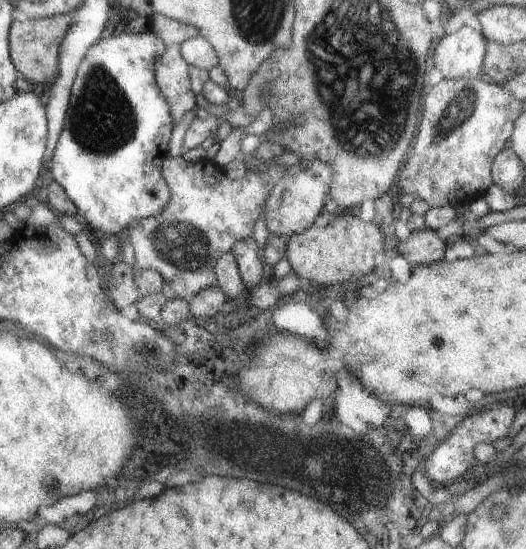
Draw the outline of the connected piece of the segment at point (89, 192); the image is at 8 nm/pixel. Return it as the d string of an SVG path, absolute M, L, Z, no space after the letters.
M120 30L113 32L111 36L106 38L99 37L85 52L85 56L81 58L79 66L71 83L67 108L65 110L65 116L63 118L63 128L57 138L55 148L49 158L49 176L55 181L65 193L65 196L75 205L77 213L81 215L81 221L86 226L93 230L99 230L104 234L110 234L111 237L123 237L126 235L128 228L134 225L137 221L141 221L142 218L150 216L157 216L167 204L169 204L169 192L161 176L160 160L163 157L167 157L166 144L169 140L169 135L172 131L171 116L169 114L169 106L165 102L162 94L159 92L159 88L155 84L155 77L153 74L153 66L155 66L155 60L159 55L162 55L164 51L164 42L157 38L150 30L136 34L122 33Z

